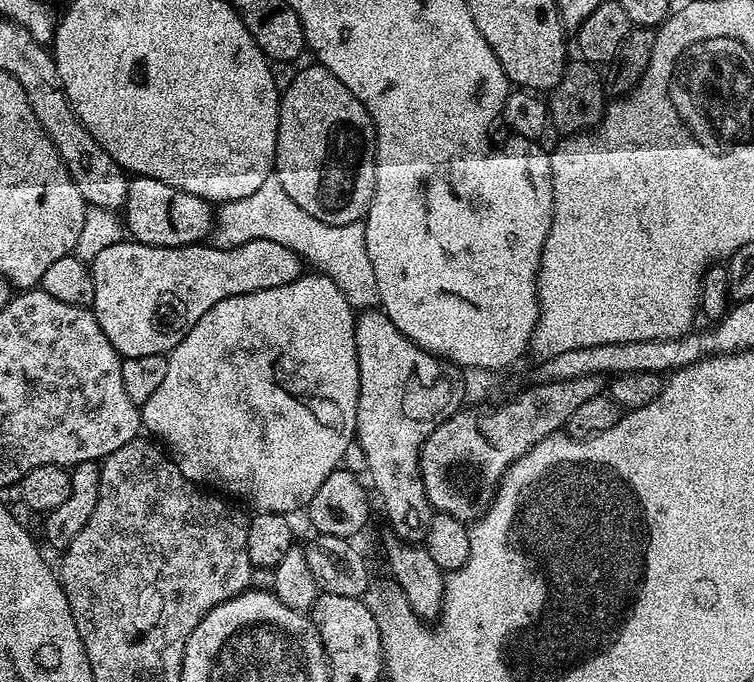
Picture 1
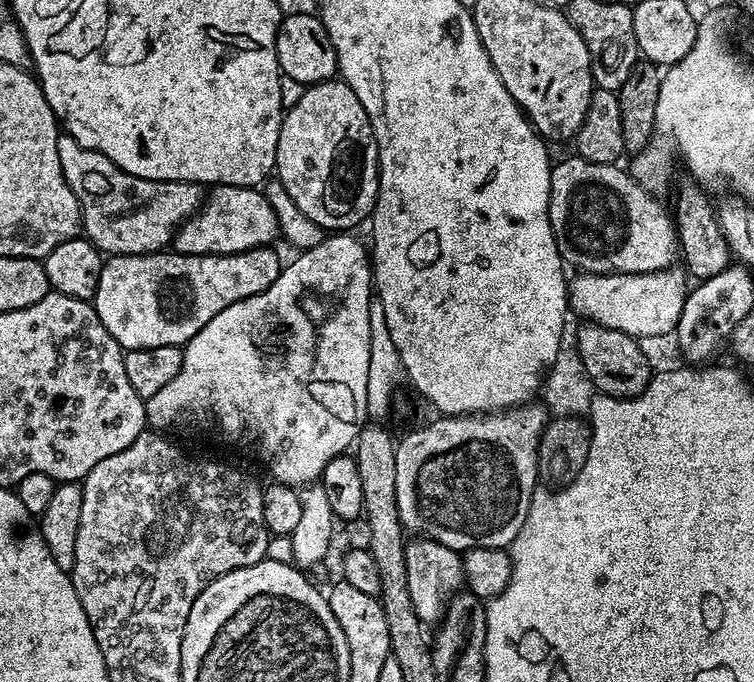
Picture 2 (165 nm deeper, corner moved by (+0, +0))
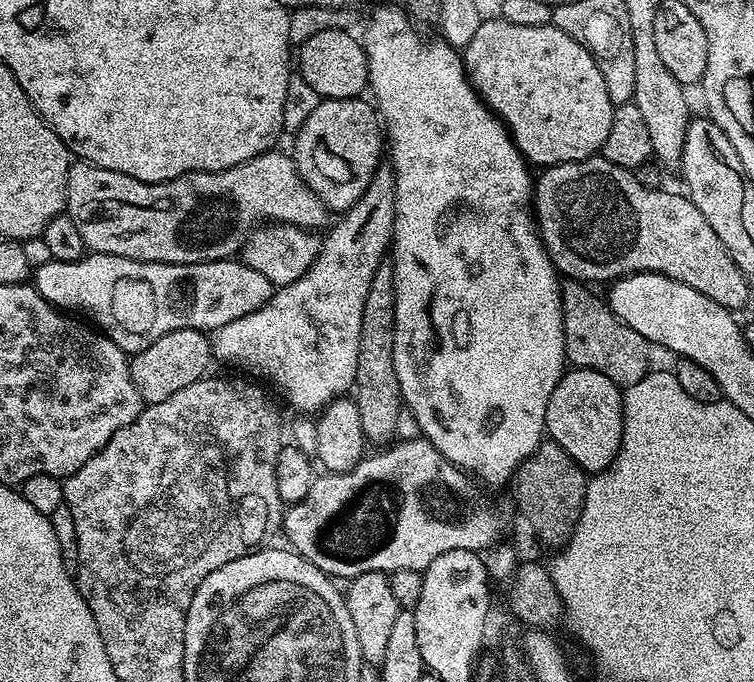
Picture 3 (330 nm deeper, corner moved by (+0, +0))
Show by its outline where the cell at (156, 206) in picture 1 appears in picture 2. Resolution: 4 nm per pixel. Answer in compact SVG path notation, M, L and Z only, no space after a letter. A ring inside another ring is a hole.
M221 184L213 187L198 211L176 229L171 247L187 256L225 256L267 247L279 234L274 208L259 187Z

